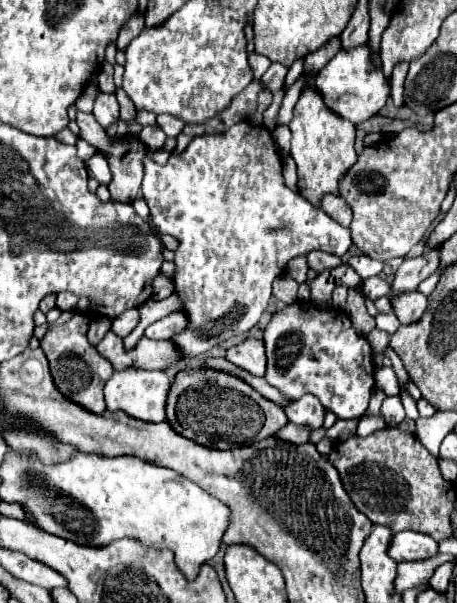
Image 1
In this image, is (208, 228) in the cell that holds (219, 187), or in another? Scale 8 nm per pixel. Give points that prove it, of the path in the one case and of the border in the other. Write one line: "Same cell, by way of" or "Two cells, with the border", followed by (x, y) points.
Same cell, by way of (214, 208)

